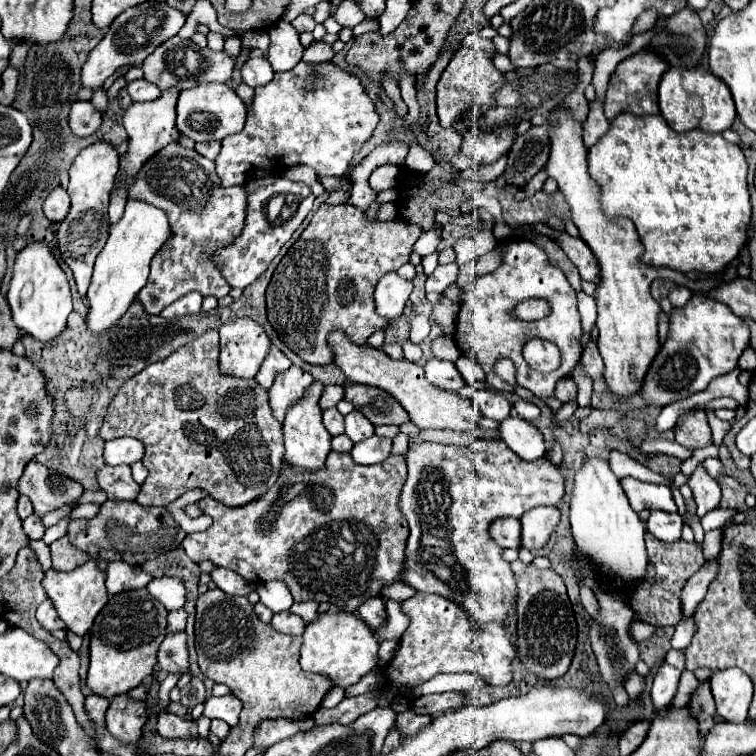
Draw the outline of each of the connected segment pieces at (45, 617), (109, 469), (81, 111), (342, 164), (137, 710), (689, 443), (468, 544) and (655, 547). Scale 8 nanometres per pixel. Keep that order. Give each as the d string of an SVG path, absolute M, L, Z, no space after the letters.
M46 599L46 601L42 601L42 603L38 605L36 619L38 619L38 623L40 623L46 631L64 629L64 621L60 621L60 617L58 617L58 613L56 613L56 609L54 609L54 605L52 605L50 599Z
M104 465L96 473L96 481L108 493L108 497L114 497L114 499L134 501L140 491L140 485L132 479L128 465L118 465L118 467Z
M76 101L72 103L72 113L68 123L78 137L92 135L102 125L102 111L98 111L92 105L92 101Z
M300 61L294 69L276 73L268 85L256 89L244 129L222 141L216 171L224 187L244 185L252 167L280 175L288 167L308 165L316 175L338 177L370 139L376 125L378 113L358 77L344 73L334 63L308 65Z
M116 695L106 711L106 729L122 743L138 743L148 719L146 703L128 695Z
M692 411L692 413L684 415L684 419L676 423L674 439L676 439L676 443L680 443L688 449L700 449L700 447L710 445L712 443L710 425L706 421L704 411Z
M474 439L468 445L442 445L422 443L406 453L408 479L400 495L400 509L410 525L410 537L406 541L404 575L402 583L416 591L446 595L462 605L474 619L474 623L498 621L506 625L510 605L516 601L516 581L510 565L502 559L502 549L490 539L488 527L496 517L520 519L526 511L538 505L558 505L564 495L564 477L560 469L548 459L522 461L502 441Z
M646 531L646 547L648 547L648 575L644 581L640 581L634 589L630 589L630 605L636 613L636 619L646 621L654 627L666 627L666 625L678 625L682 619L682 607L680 607L680 591L684 583L704 565L702 549L698 543L686 543L684 539L676 543L660 543L660 539L654 539L652 533Z

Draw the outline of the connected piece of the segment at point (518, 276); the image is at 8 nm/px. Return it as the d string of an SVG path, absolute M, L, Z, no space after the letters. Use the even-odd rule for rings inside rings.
M512 239L502 251L502 265L496 271L478 277L472 287L468 287L468 283L462 281L462 271L460 271L458 283L464 285L464 297L460 303L460 313L456 319L456 333L454 333L454 341L460 347L460 351L472 355L482 365L482 369L486 373L486 381L498 391L506 391L506 393L514 391L512 385L508 385L494 373L494 361L510 359L516 367L518 385L530 389L540 399L554 397L554 385L562 377L570 375L580 359L582 325L580 325L580 315L578 315L578 307L576 307L578 305L576 291L570 287L566 275L558 267L552 267L548 263L546 251L540 249L532 241ZM530 297L546 299L554 307L554 315L548 315L538 321L516 319L512 315L514 307L520 301L526 301ZM534 337L552 341L560 349L562 365L556 371L538 373L538 371L530 369L530 365L524 361L522 347L526 345L526 341L530 341Z

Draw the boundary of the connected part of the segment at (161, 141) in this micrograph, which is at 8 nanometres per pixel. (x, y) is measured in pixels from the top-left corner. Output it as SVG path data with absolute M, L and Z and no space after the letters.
M164 91L160 99L156 99L152 103L132 103L130 109L124 113L124 127L126 127L130 139L128 139L126 153L120 155L120 171L116 175L116 181L114 181L114 187L110 193L108 215L110 215L112 225L124 213L124 205L128 199L128 187L134 183L136 173L144 167L144 163L152 155L156 155L156 151L160 151L162 147L166 147L168 143L172 143L180 137L180 131L176 129L176 99L178 99L178 91Z

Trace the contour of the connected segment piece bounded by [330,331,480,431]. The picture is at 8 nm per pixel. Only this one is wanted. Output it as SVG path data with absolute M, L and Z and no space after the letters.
M332 331L330 335L330 347L336 351L336 365L346 373L346 377L352 383L370 383L372 387L380 387L386 393L390 393L412 417L412 423L420 429L452 429L452 431L470 431L474 423L480 419L476 407L472 407L472 401L452 393L444 391L440 387L432 387L432 383L426 381L424 369L416 363L410 363L406 359L394 361L390 359L382 349L374 347L360 347L348 341L348 337L342 331Z

